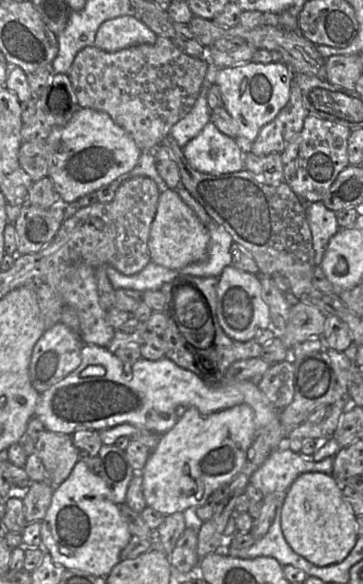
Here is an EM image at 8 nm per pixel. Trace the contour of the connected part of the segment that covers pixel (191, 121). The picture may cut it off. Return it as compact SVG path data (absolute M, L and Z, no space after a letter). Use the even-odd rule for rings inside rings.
M203 81L198 98L191 111L174 124L170 130L170 136L179 147L184 147L190 140L195 138L211 121L211 109L207 103L207 86L209 81Z

